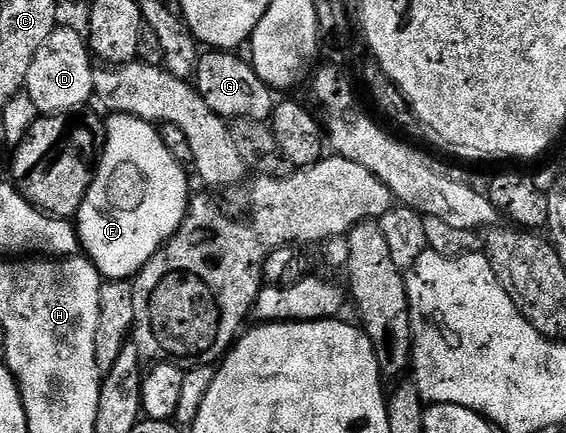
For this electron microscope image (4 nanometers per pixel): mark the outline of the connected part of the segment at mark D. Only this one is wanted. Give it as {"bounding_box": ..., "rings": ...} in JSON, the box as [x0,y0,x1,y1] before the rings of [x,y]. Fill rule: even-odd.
{"bounding_box":[24,26,94,116],"rings":[[[57,26],[56,30],[46,37],[42,49],[34,56],[30,73],[26,73],[24,91],[28,93],[41,116],[67,116],[68,111],[76,111],[88,102],[93,102],[94,92],[94,56],[89,48],[87,38],[72,27]]]}

